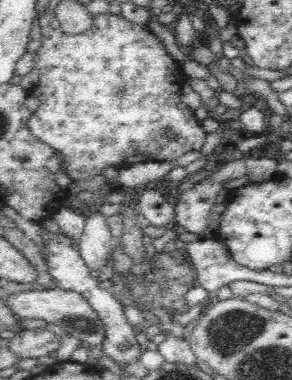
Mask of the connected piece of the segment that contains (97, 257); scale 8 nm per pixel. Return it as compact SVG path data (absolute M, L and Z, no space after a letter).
M97 212L86 219L83 233L77 243L80 256L91 271L103 268L115 244L106 216Z

